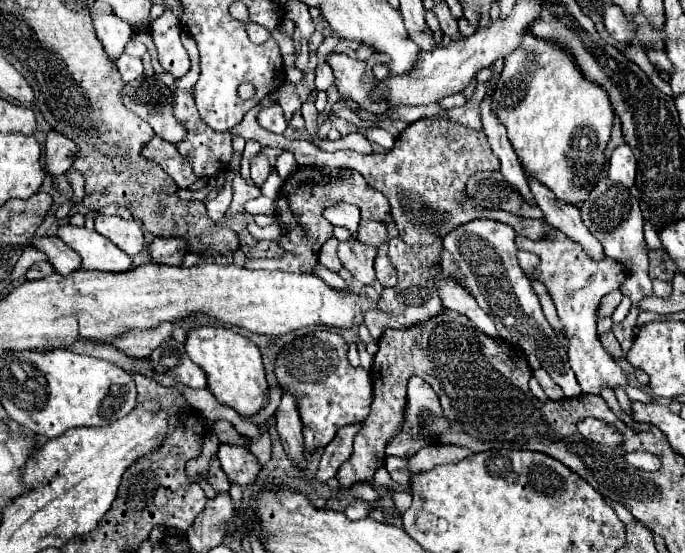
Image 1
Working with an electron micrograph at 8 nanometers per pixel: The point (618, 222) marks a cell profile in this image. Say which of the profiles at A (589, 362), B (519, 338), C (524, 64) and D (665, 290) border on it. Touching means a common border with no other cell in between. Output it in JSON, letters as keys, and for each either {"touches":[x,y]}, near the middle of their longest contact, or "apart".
{"A":{"touches":[620,266]},"B":"apart","C":{"touches":[591,192]},"D":{"touches":[651,285]}}

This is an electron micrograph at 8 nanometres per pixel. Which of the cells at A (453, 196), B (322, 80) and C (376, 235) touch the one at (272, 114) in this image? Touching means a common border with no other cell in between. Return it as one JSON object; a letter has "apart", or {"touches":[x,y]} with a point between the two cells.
{"A":{"touches":[265,128]},"B":"apart","C":"apart"}

